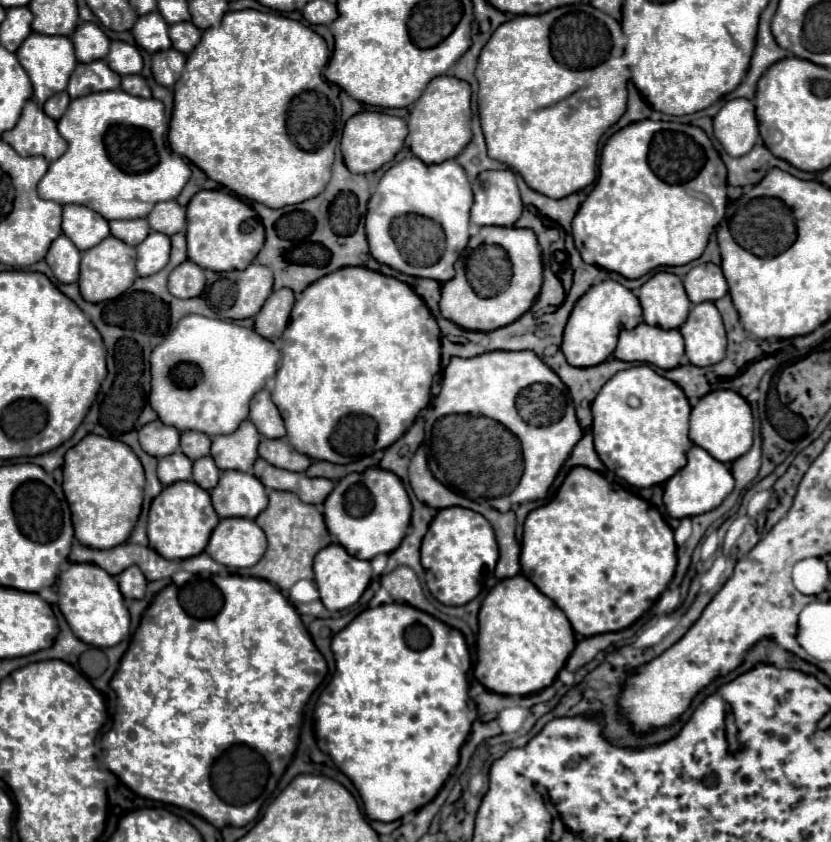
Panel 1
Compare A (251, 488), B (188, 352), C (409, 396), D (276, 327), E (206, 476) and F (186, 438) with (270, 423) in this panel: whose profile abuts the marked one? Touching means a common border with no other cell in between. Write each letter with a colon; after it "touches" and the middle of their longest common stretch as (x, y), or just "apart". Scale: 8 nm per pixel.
A: apart
B: touches (250, 402)
C: touches (278, 411)
D: apart
E: apart
F: apart

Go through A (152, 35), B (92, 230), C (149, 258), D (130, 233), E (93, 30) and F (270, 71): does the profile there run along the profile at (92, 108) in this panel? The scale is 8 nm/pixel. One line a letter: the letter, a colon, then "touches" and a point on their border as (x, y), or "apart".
A: apart
B: touches (89, 208)
C: apart
D: touches (127, 219)
E: apart
F: touches (168, 142)

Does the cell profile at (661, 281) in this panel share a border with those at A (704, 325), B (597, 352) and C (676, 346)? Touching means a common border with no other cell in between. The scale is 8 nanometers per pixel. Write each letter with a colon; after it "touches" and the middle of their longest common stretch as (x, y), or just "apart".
A: touches (687, 316)
B: touches (640, 306)
C: touches (659, 326)

